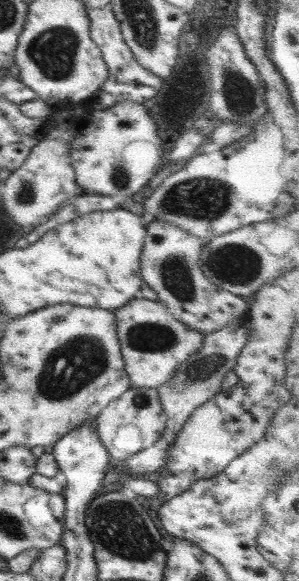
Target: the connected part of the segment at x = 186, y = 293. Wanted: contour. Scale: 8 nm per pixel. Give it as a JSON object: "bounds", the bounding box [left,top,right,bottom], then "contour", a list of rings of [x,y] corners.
{"bounds":[140,219,249,334],"contour":[[[152,219],[140,257],[141,277],[156,292],[157,301],[188,328],[204,334],[237,322],[249,310],[245,299],[215,286],[199,269],[200,254],[207,242],[165,220]]]}

